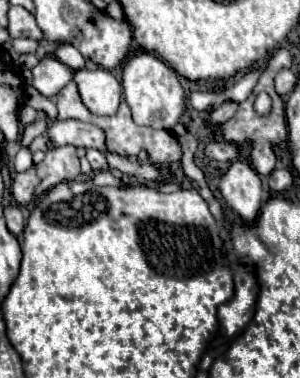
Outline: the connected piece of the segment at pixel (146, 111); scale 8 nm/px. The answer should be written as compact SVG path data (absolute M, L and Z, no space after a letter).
M140 52L126 58L126 62L122 64L122 90L136 124L170 130L174 124L180 122L186 94L176 78L176 72L170 70L170 66L166 66L154 54Z

